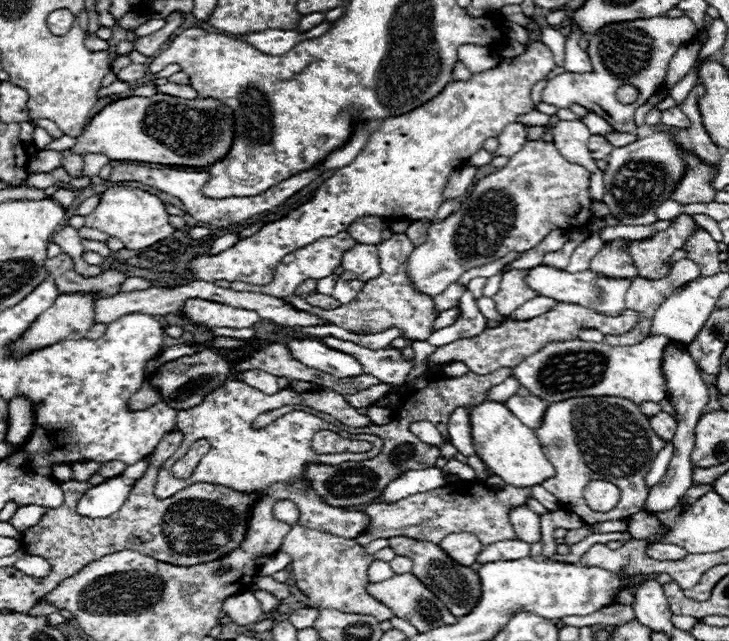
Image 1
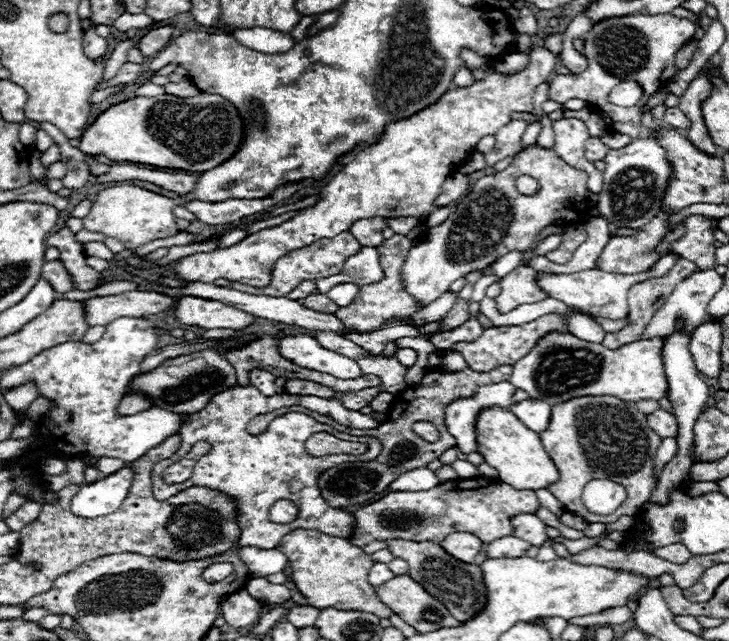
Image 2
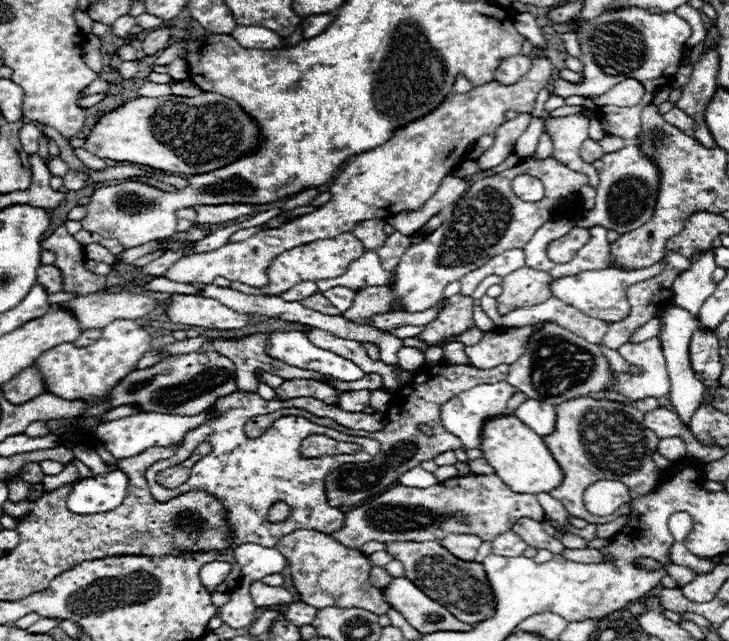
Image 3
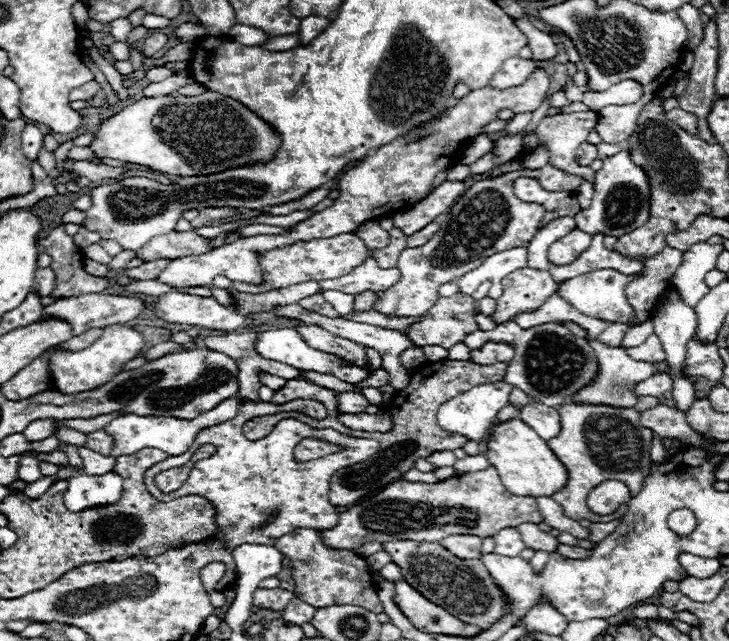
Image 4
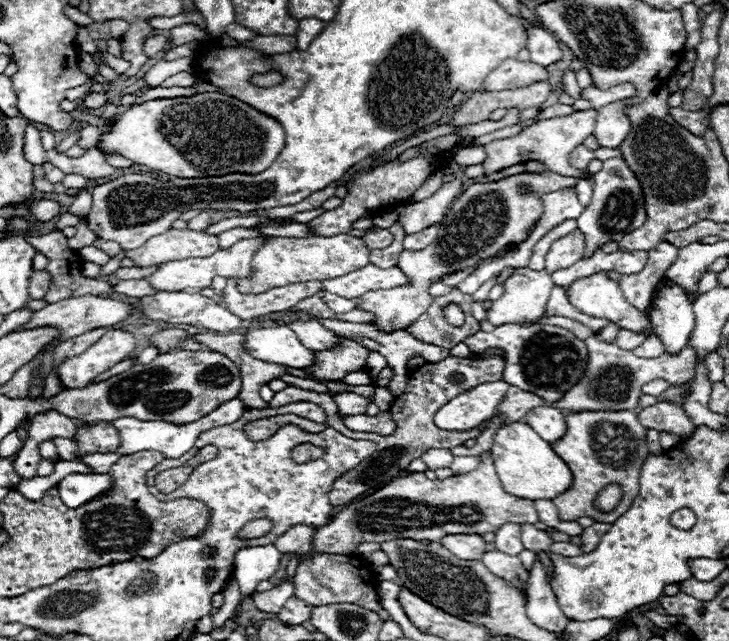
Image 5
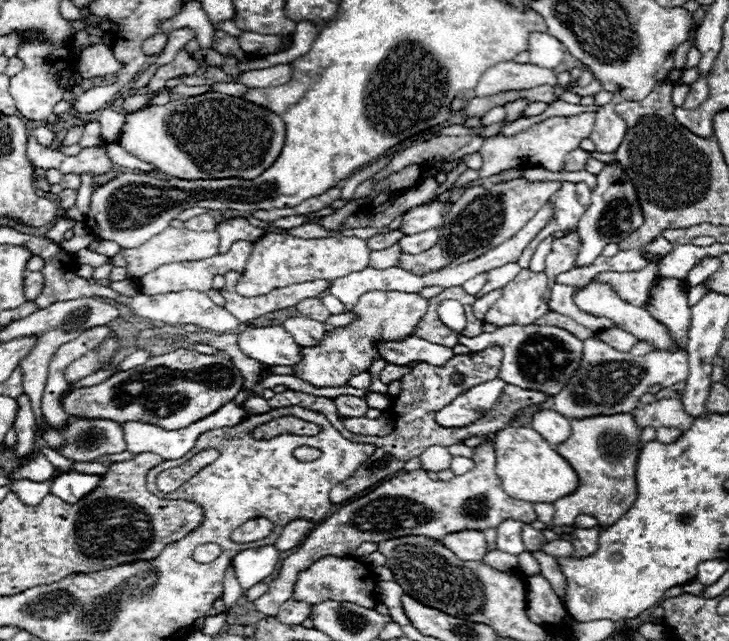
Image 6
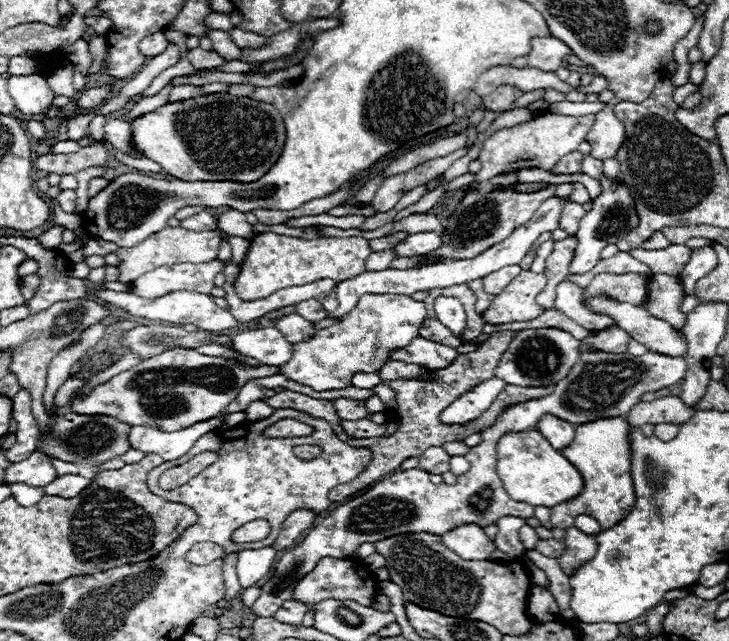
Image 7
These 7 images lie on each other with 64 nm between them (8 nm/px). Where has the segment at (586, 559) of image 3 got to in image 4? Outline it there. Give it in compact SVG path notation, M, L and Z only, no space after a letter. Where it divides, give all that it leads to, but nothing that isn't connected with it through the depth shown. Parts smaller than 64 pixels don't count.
M560 544L556 552L566 556L566 558L574 558L574 560L584 560L584 558L592 556L592 550L584 550L584 548L578 548L578 546L566 546L566 544Z

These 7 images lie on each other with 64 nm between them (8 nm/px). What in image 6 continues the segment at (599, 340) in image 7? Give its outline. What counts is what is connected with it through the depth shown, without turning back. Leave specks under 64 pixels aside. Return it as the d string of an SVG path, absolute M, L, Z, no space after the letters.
M610 328L610 330L606 330L606 332L602 332L602 334L598 334L596 336L598 340L604 340L604 342L608 342L612 348L616 348L616 350L630 350L634 344L638 344L640 340L636 338L636 336L632 336L632 334L628 334L626 330L620 330L620 328Z

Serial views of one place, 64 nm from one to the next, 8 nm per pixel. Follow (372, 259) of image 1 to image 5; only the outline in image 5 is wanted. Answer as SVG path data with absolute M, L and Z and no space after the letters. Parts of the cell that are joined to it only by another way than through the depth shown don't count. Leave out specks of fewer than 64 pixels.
M366 264L360 270L354 270L346 276L334 278L334 280L324 280L322 286L326 292L334 292L344 298L360 298L362 294L370 290L388 290L406 284L404 272L400 272L398 266L394 268L378 268L374 264Z

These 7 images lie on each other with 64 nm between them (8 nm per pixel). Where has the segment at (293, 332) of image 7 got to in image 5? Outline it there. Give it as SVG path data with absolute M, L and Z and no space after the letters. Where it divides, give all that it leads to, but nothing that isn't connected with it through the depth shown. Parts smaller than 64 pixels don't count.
M298 320L298 322L292 322L290 328L296 332L296 336L300 336L300 342L306 344L306 348L312 348L312 350L332 350L340 338L326 330L322 324L318 324L316 320Z

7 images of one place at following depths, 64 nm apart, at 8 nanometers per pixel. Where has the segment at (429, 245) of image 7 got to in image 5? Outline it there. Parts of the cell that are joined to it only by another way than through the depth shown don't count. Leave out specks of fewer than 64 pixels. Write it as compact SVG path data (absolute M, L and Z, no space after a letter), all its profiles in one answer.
M434 224L432 228L426 228L426 230L420 232L420 234L406 236L406 238L404 238L404 248L408 248L408 250L422 250L422 248L426 248L428 244L434 242L436 234L438 234L438 224Z

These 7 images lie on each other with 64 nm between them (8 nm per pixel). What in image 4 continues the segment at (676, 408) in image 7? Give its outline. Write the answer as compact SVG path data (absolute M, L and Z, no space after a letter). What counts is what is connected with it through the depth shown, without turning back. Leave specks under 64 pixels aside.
M658 404L656 408L644 410L640 416L640 424L650 428L660 438L678 438L684 446L702 448L702 438L690 428L686 422L686 414L676 408Z

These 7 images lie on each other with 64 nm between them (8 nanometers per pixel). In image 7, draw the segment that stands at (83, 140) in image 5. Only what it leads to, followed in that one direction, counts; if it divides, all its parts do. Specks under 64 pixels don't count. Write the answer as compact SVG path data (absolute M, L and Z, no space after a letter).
M97 115L89 124L89 128L87 129L87 136L91 139L101 142L104 136L103 127L105 124L105 118L103 115Z

